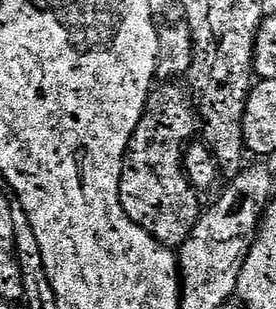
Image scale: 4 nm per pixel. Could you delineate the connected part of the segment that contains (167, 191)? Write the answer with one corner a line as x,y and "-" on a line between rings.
155,85
146,102
146,111
126,151
120,176
120,204
132,220
160,245
181,248
198,227
200,195
192,188
182,161
186,147
199,133
200,119
196,109
193,85
178,88

